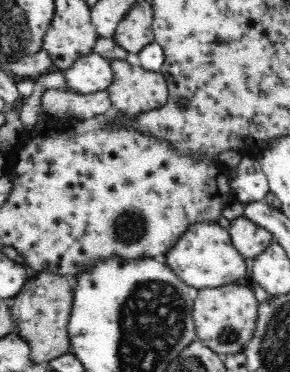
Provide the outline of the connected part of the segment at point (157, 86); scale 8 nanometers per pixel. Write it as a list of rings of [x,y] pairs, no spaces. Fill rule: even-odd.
[[[135,59],[111,60],[109,63],[113,80],[107,92],[113,110],[132,117],[166,104],[169,90],[162,73],[142,68]]]

